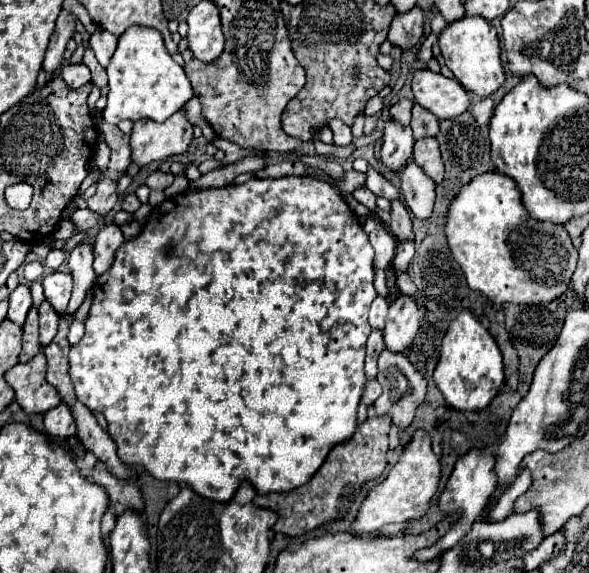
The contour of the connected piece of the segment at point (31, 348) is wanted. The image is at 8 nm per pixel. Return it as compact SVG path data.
M32 307L28 311L26 323L24 323L24 337L22 337L22 353L20 353L20 363L30 361L34 355L40 353L38 345L38 309Z

